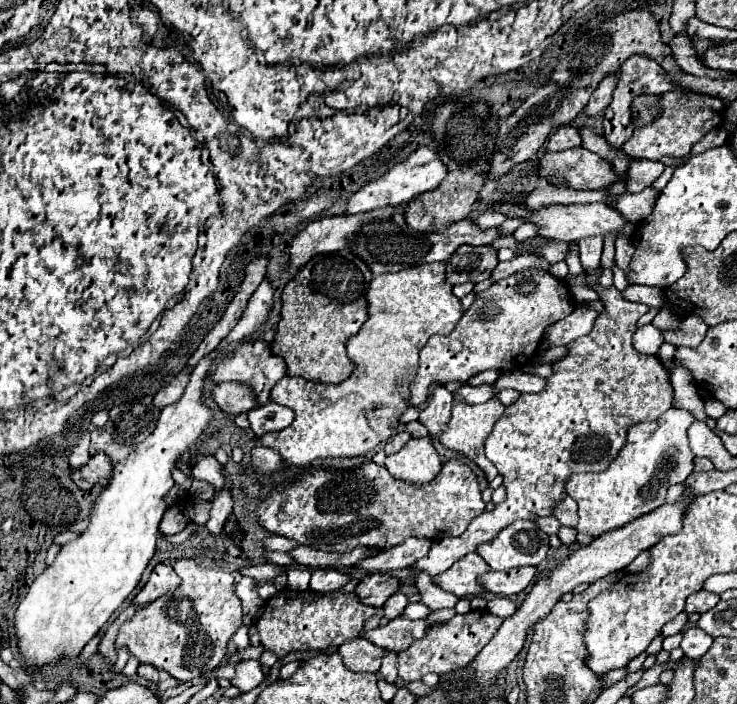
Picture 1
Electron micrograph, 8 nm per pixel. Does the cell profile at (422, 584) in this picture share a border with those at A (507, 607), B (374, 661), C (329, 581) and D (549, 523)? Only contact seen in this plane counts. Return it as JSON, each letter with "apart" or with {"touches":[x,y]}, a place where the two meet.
{"A":"apart","B":"apart","C":"apart","D":"apart"}

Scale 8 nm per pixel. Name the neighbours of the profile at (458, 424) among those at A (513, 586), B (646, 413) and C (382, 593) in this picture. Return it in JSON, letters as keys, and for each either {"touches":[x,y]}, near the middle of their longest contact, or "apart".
{"A":"apart","B":{"touches":[487,438]},"C":"apart"}

